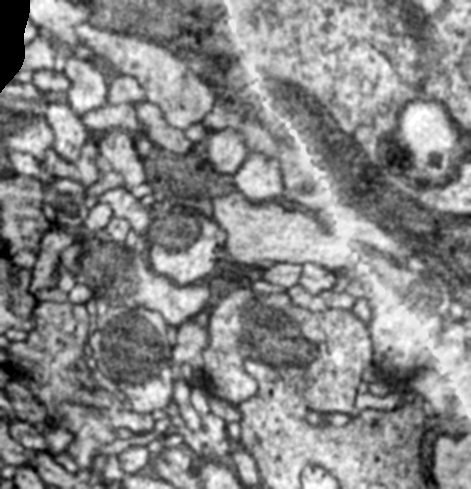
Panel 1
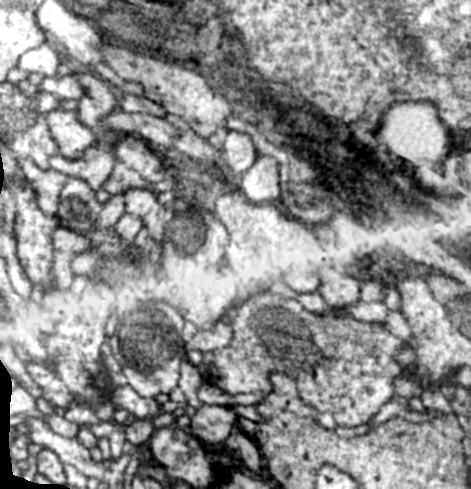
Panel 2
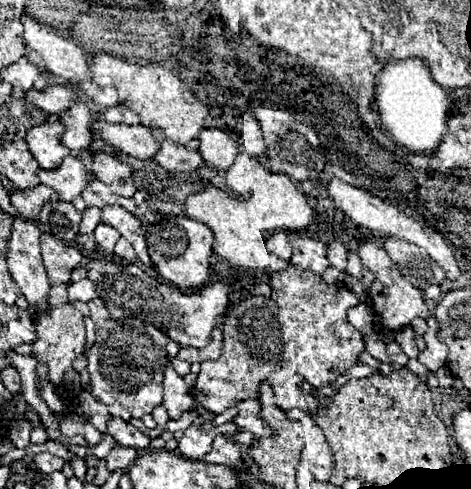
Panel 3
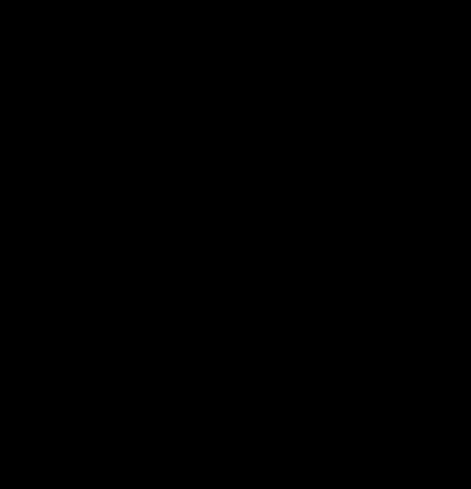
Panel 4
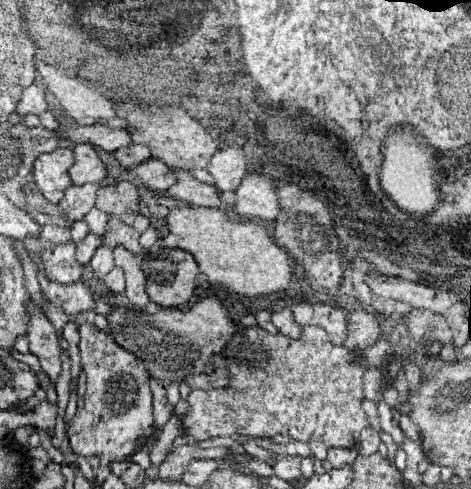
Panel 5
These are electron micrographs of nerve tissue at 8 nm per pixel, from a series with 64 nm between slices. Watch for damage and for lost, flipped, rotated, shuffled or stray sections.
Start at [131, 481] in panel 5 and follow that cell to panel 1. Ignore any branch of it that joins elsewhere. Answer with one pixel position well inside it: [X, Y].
[51, 366]

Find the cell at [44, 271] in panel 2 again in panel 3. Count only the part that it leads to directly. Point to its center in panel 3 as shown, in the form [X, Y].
[24, 257]

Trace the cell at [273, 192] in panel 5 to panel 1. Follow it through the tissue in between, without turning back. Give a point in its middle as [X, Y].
[260, 179]

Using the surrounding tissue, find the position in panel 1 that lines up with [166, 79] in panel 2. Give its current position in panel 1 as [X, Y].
[156, 63]

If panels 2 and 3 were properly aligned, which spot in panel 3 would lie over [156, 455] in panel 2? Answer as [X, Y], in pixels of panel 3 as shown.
[141, 484]

